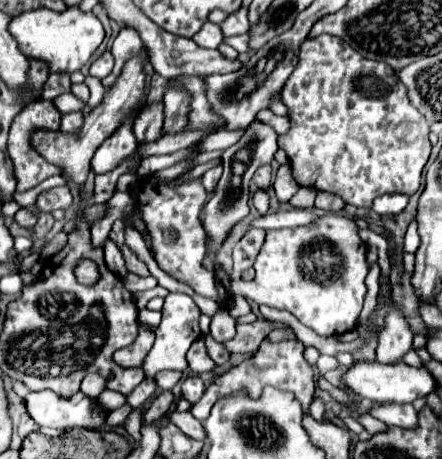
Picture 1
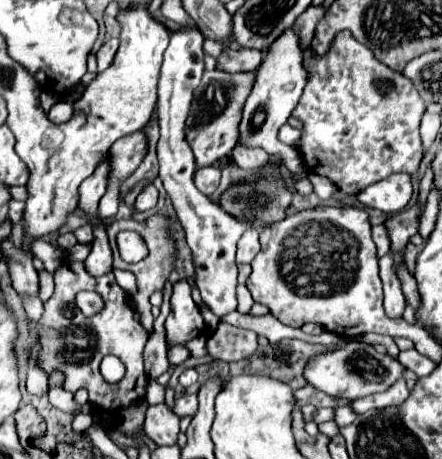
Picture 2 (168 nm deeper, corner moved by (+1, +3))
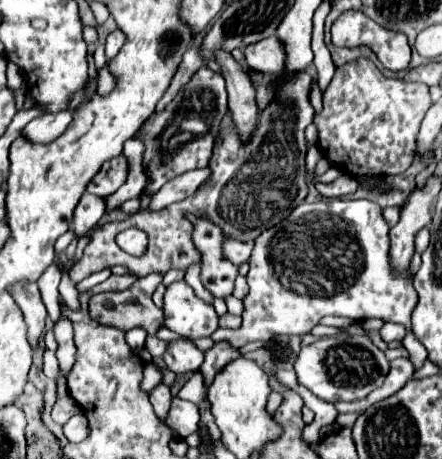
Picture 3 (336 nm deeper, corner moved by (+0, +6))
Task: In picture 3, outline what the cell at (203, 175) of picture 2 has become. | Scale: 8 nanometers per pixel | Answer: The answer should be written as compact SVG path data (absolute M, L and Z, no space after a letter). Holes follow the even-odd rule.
M196 169L196 171L190 171L190 173L184 173L172 181L168 181L166 185L162 185L162 189L158 193L154 193L154 197L150 199L150 205L148 205L148 211L160 211L176 201L182 201L190 195L196 193L196 189L208 179L210 175L210 169Z

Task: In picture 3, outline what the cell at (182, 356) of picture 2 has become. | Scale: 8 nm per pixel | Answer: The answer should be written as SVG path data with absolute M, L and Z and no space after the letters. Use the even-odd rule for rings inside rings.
M146 337L146 345L144 345L144 347L148 349L148 353L150 353L154 359L158 359L158 357L162 357L164 351L166 351L166 341L160 341L158 337Z

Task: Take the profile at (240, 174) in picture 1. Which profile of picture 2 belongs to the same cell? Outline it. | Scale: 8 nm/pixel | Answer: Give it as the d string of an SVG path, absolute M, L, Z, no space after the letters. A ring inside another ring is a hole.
M285 30L269 46L269 54L257 72L253 92L249 94L245 102L243 120L239 124L239 144L245 144L249 148L263 148L267 154L277 156L281 162L285 162L289 172L305 172L305 166L299 152L283 144L277 138L277 132L287 122L295 106L299 104L303 86L305 86L305 68L301 62L303 62L303 52L299 50L299 38L295 36L293 30Z

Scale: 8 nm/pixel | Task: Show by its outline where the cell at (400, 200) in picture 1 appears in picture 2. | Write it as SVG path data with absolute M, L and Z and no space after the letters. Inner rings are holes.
M393 174L381 182L371 184L365 188L357 200L363 206L381 210L383 214L397 214L403 212L413 196L413 182L407 174Z

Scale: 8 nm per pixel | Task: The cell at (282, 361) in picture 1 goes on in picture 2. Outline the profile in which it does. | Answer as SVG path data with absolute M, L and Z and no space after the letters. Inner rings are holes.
M191 392L191 394L185 394L181 398L175 400L175 408L173 412L183 418L183 416L193 416L197 412L197 394Z

